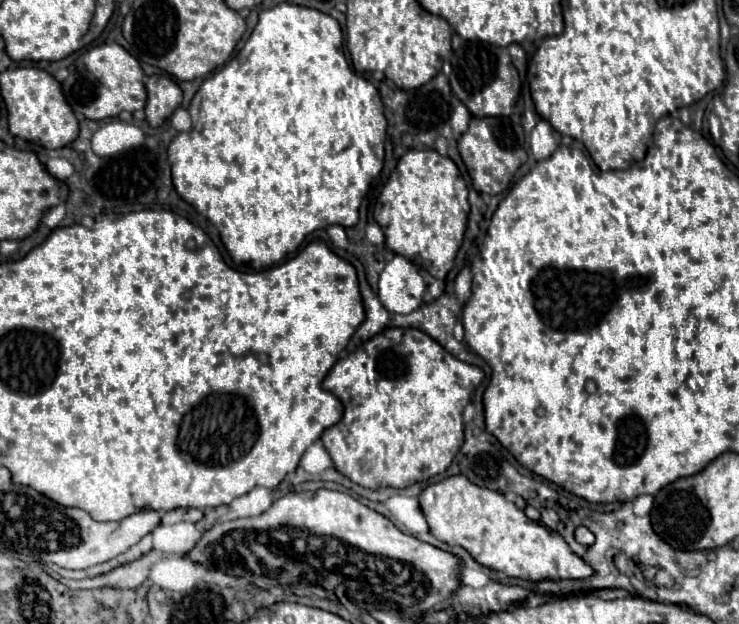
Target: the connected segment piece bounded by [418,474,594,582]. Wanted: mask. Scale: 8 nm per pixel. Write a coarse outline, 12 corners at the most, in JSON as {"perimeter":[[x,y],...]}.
{"perimeter":[[462,474],[418,500],[430,532],[528,582],[594,570]]}

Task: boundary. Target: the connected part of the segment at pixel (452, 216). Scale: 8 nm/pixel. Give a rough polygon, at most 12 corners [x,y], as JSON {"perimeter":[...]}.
{"perimeter":[[408,150],[374,218],[390,250],[446,278],[468,188],[436,150]]}

